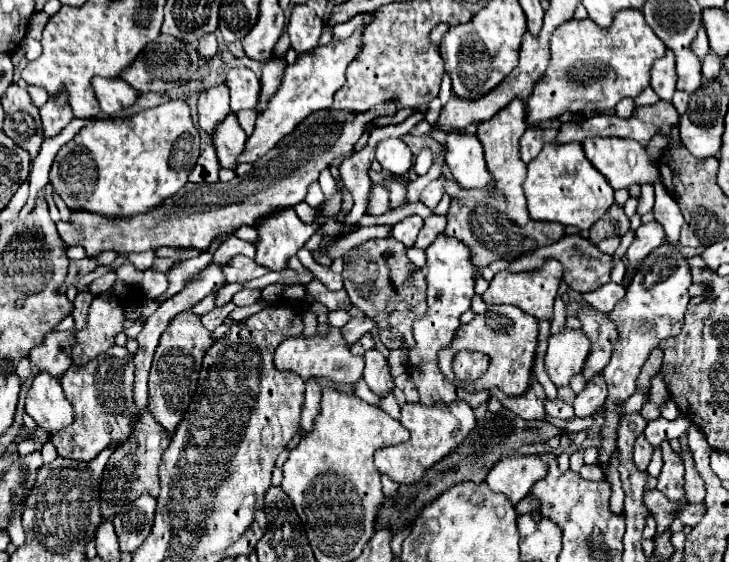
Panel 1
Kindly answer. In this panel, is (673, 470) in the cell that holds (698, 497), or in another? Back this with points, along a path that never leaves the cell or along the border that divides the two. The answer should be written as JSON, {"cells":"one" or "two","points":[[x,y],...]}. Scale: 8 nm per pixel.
{"cells":"two","points":[[681,455],[681,460],[683,461],[685,467],[684,503]]}

